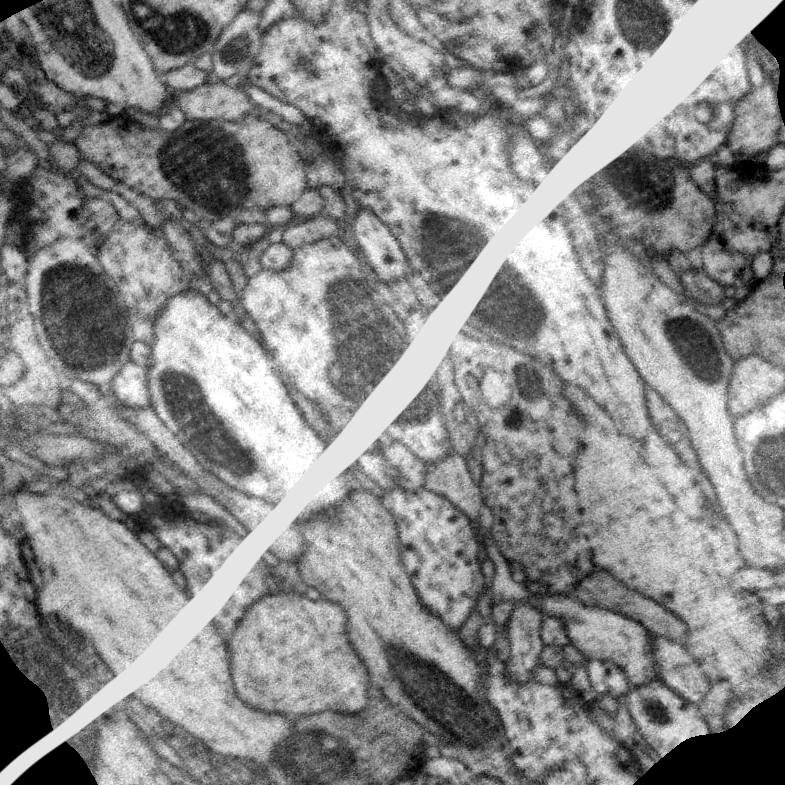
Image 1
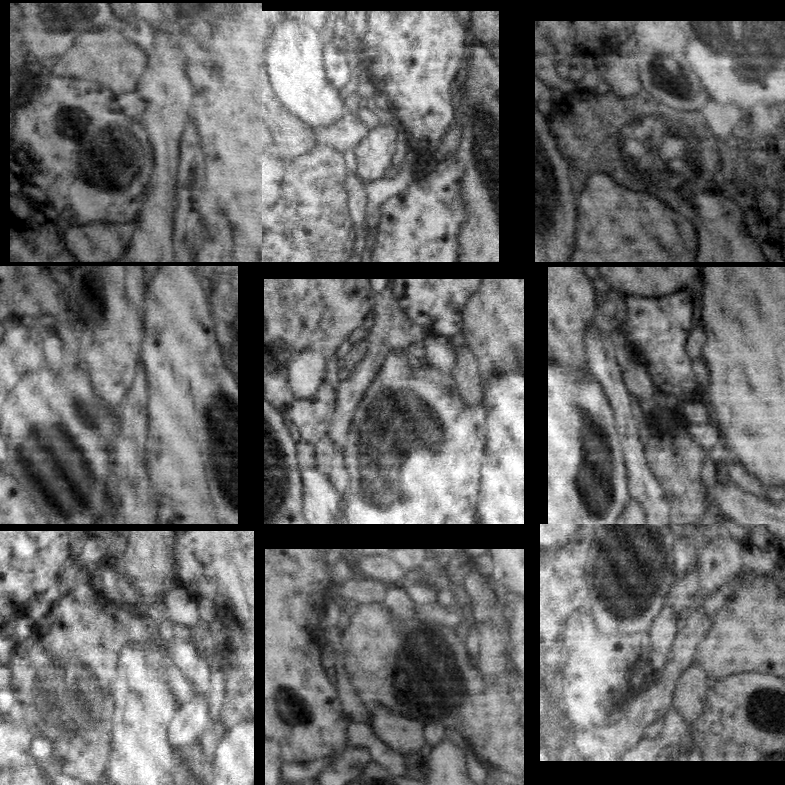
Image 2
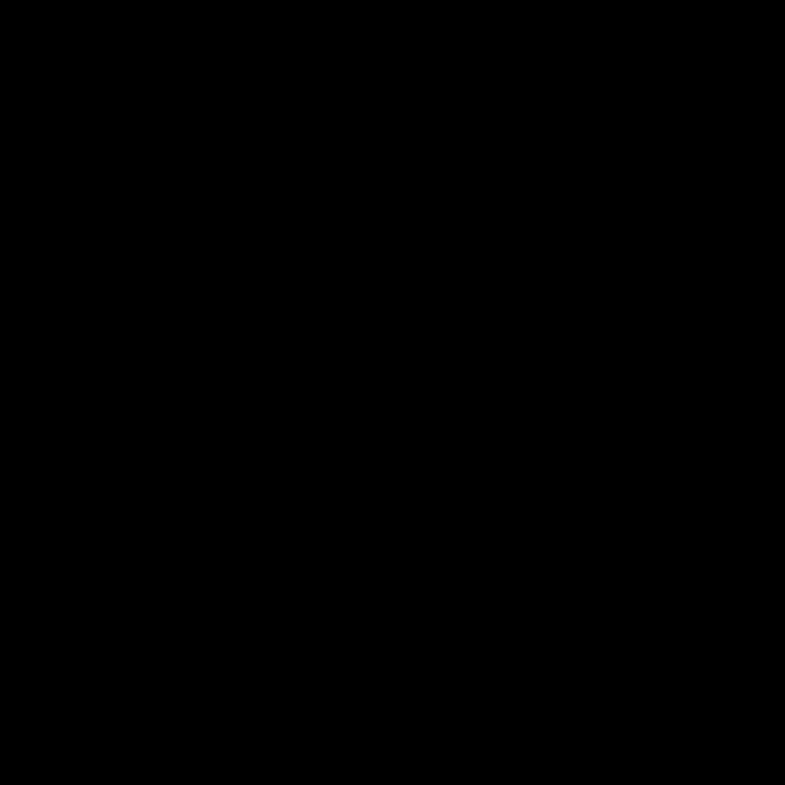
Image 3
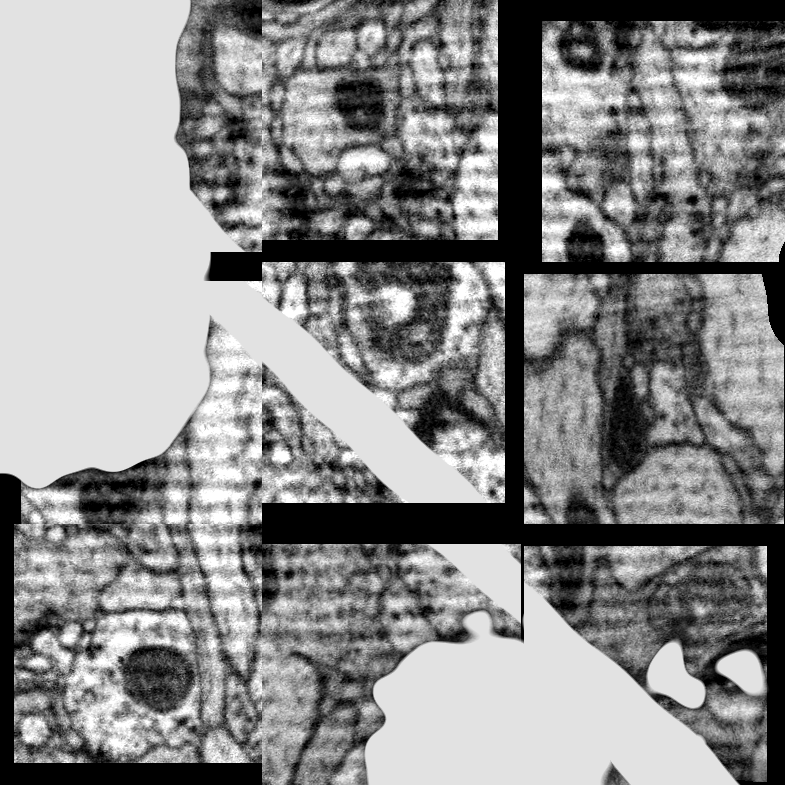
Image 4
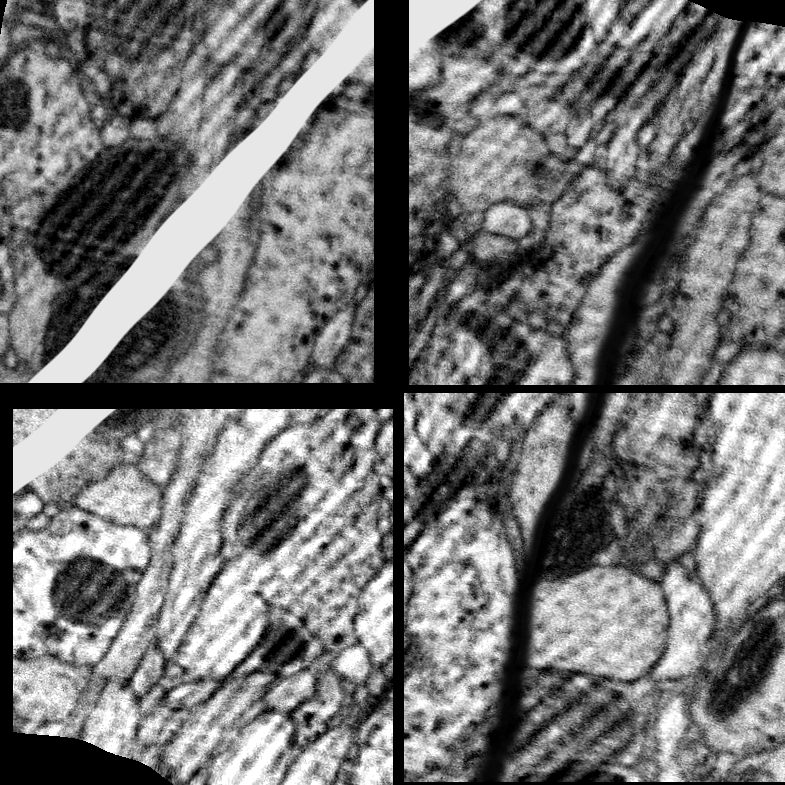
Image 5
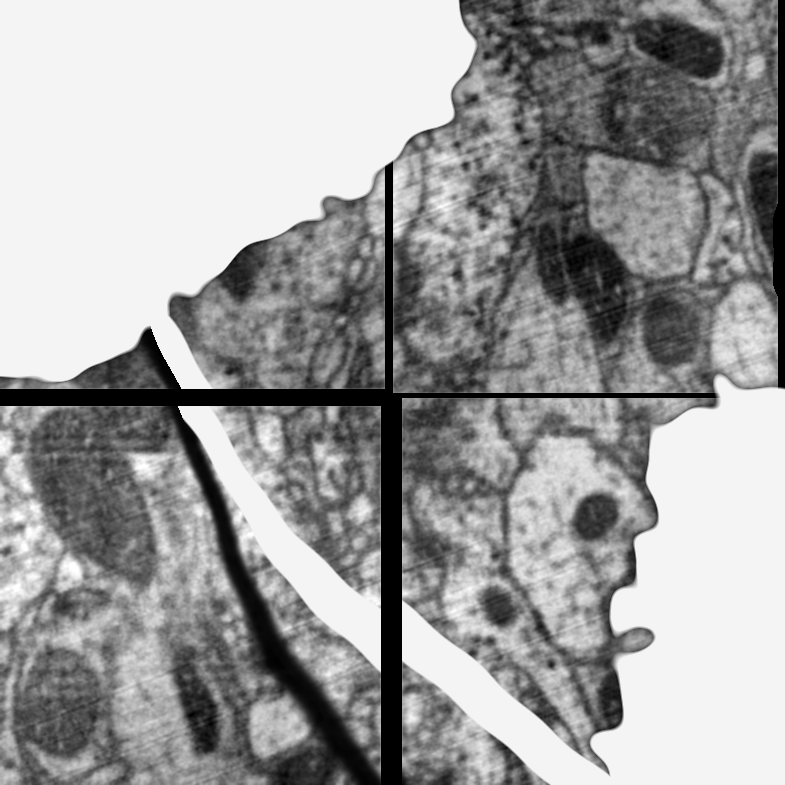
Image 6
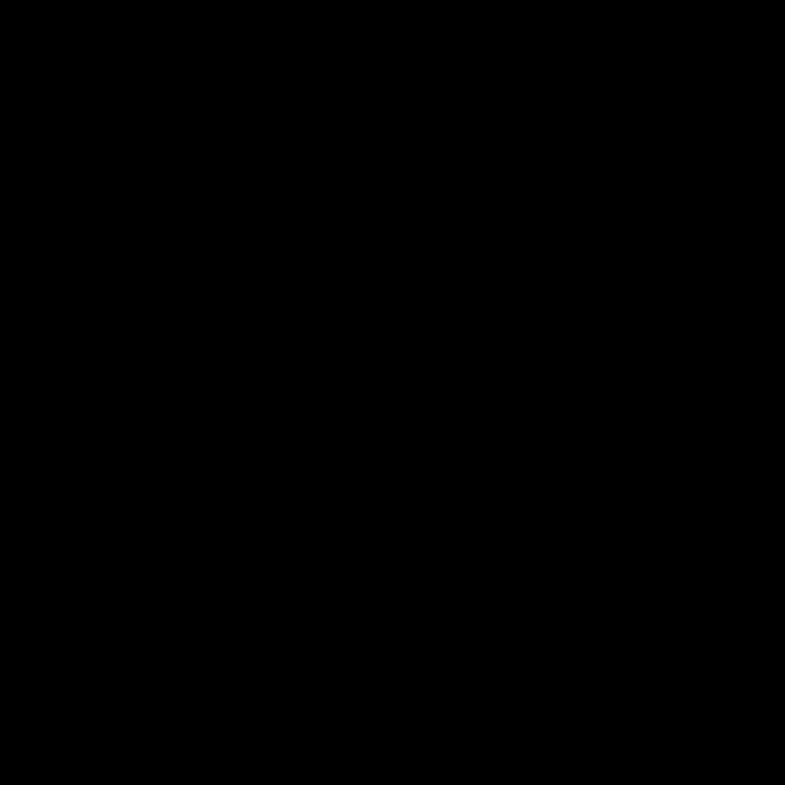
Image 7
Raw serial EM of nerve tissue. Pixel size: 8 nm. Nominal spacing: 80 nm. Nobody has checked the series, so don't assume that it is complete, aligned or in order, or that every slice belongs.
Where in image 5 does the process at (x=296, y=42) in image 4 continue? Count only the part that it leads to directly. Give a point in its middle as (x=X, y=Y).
(x=507, y=102)

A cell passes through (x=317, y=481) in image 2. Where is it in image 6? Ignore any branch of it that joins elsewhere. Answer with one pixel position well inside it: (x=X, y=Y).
(x=267, y=427)

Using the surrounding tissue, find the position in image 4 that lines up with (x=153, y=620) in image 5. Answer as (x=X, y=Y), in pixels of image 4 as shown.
(x=225, y=681)

